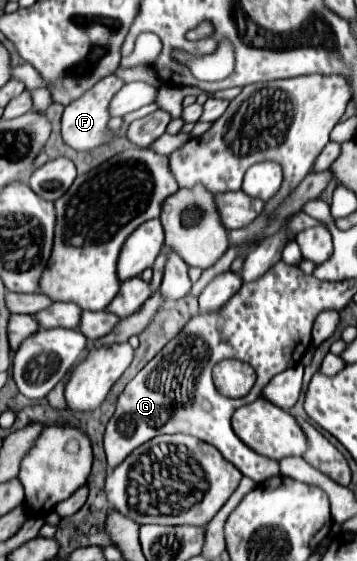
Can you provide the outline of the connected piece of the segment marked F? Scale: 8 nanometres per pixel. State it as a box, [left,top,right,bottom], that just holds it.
[62,76,124,152]

